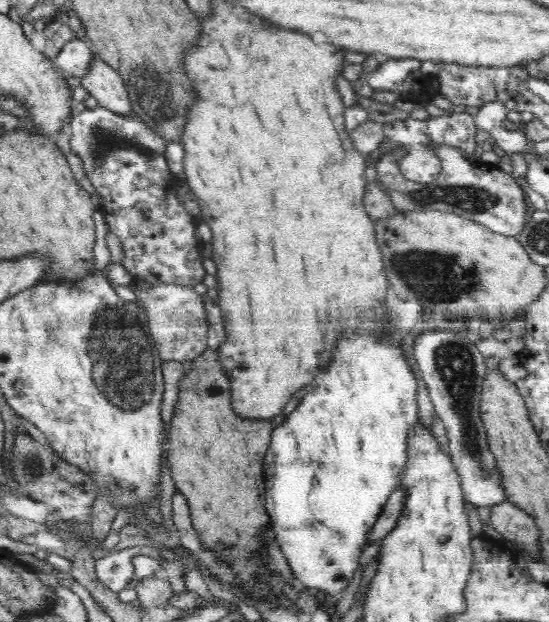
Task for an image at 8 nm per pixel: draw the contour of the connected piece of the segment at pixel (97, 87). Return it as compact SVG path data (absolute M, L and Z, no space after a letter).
M94 53L94 61L90 63L86 75L81 78L81 85L94 96L98 106L119 115L136 117L119 73L102 62L98 54Z

